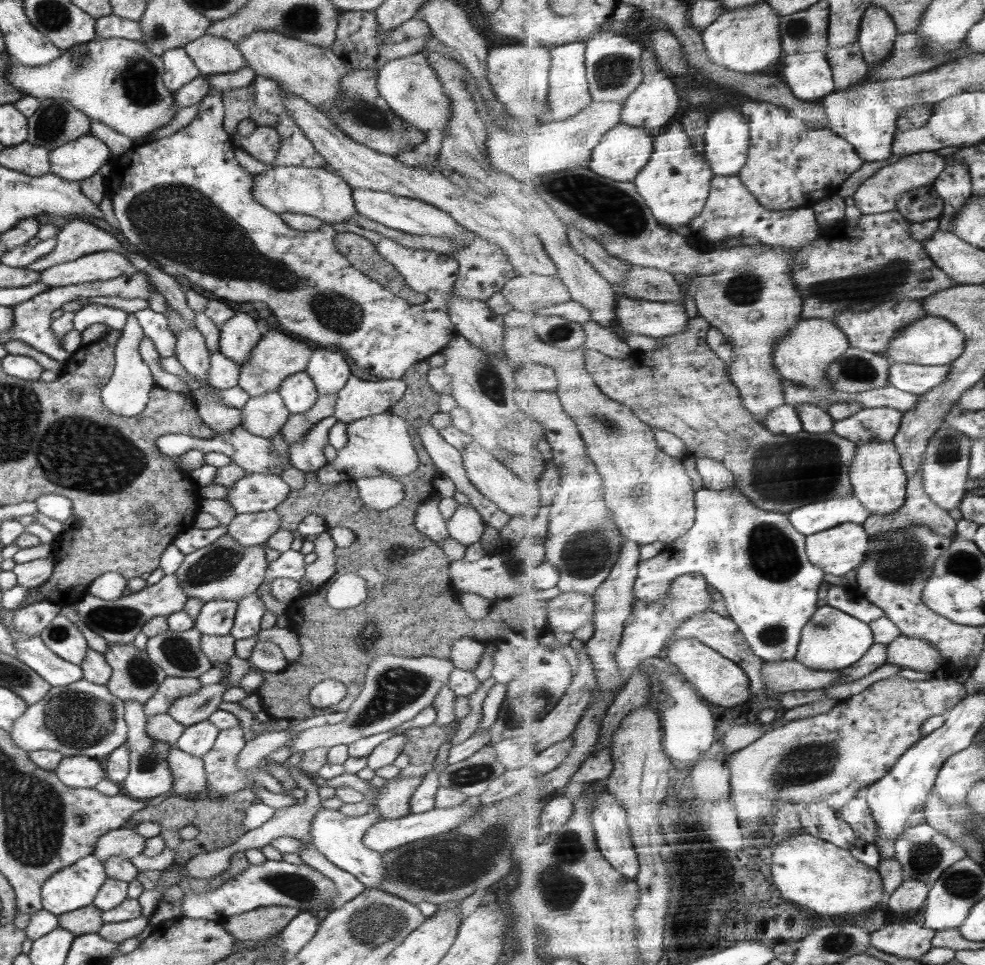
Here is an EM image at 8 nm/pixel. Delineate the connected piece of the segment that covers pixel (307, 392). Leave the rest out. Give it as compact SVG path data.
M303 371L292 374L280 385L278 392L290 415L303 414L310 411L318 398L316 385L310 376Z

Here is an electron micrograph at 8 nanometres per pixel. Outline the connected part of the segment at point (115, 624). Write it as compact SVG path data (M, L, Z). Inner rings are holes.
M171 574L163 575L156 584L147 584L140 592L127 592L118 600L102 600L86 593L75 605L78 609L78 620L84 626L103 636L108 643L128 644L136 638L146 622L158 616L167 618L173 612L182 611L187 599L187 594L179 587L176 575Z

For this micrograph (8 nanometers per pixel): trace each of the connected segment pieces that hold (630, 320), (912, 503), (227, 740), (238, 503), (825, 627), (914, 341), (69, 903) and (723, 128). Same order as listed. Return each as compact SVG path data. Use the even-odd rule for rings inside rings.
M618 291L618 330L662 339L686 331L689 320L680 302L632 298Z
M922 468L914 479L910 479L909 498L898 512L873 514L864 525L870 536L877 538L881 532L910 528L915 524L928 524L934 532L942 536L958 534L959 521L951 515L951 511L942 508L926 493L926 476Z
M240 727L220 730L214 746L202 758L207 781L210 783L212 790L218 792L220 797L233 795L242 789L250 788L252 785L262 785L266 790L276 794L284 792L279 780L270 776L270 773L264 772L258 767L245 768L244 770L237 767L238 754L244 748L245 743L244 732Z
M248 473L230 487L225 500L237 514L274 510L292 492L278 475Z
M820 605L817 614L805 627L797 659L813 669L845 669L860 663L876 643L876 636L870 623L850 616L834 606Z
M928 314L923 319L910 323L898 338L894 338L884 356L888 357L892 364L916 364L926 367L952 365L966 354L968 342L968 336L953 320Z
M89 854L54 872L41 889L44 910L59 915L92 904L107 875L102 861Z
M736 107L714 113L707 130L705 156L716 176L738 175L749 162L751 128Z

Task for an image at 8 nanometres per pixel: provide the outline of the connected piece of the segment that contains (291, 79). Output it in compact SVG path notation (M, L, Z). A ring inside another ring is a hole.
M256 31L237 42L247 66L256 74L276 81L283 90L301 96L316 107L333 105L341 97L339 80L351 71L349 62L336 56L330 48L308 44L276 31Z

